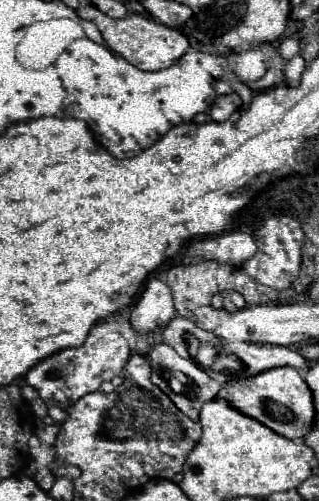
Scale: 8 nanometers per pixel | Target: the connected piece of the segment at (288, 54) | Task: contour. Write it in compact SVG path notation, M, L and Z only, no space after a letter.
M282 38L282 41L279 45L279 54L285 59L291 59L300 49L300 41L294 38Z

